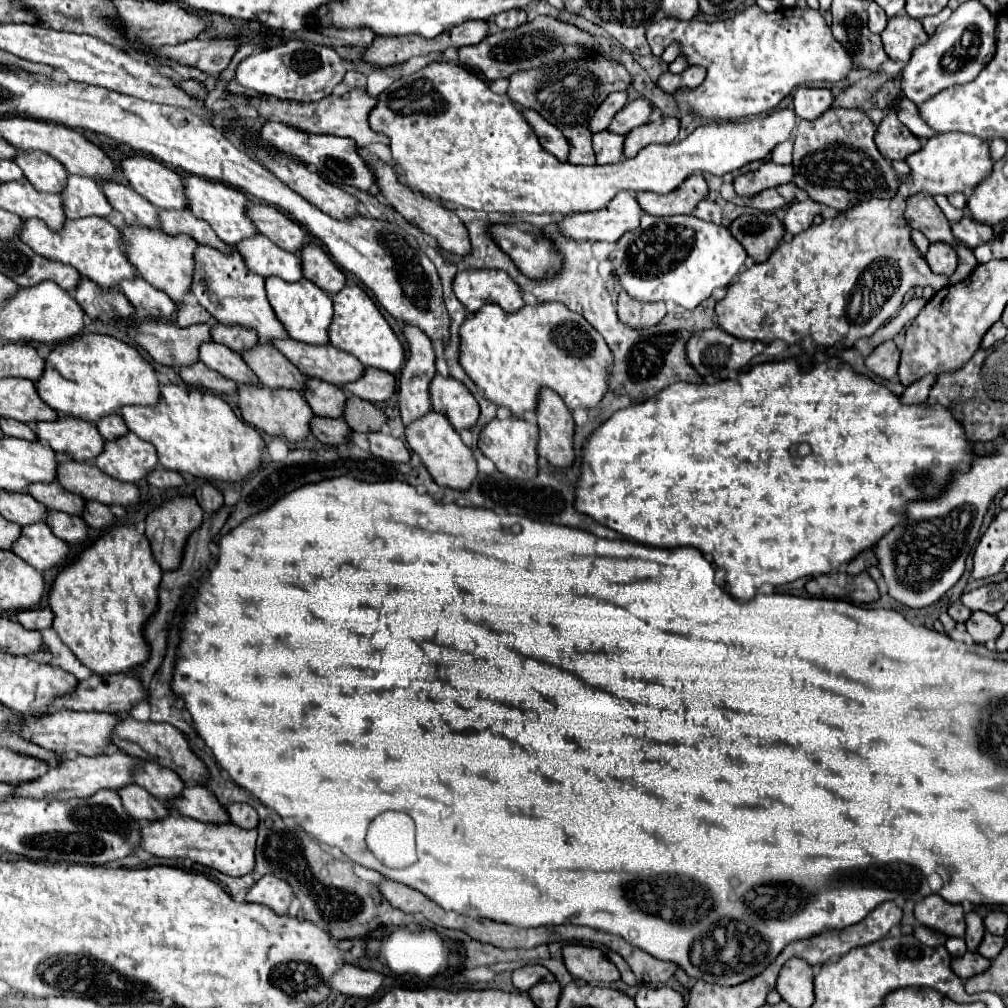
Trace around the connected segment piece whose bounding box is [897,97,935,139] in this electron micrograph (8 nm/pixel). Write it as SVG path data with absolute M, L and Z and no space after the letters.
M901 97L901 101L897 103L897 107L899 107L899 111L897 111L899 121L901 121L913 135L917 135L919 139L921 139L921 137L933 137L933 135L935 135L935 131L933 131L931 127L927 127L927 123L919 117L915 103L911 103L911 101L907 101L905 97Z

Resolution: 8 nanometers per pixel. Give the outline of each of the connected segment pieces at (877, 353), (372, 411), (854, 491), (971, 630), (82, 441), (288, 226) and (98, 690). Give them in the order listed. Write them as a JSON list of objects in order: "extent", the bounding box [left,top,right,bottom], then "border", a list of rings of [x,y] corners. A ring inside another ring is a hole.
[{"extent":[865,341,899,379],"border":[[[885,341],[881,345],[877,345],[865,359],[865,365],[869,371],[873,371],[875,375],[883,377],[883,379],[893,379],[897,375],[897,367],[899,367],[899,349],[895,345],[895,341]]]},{"extent":[343,397,387,433],"border":[[[359,397],[347,399],[343,419],[345,419],[345,423],[349,425],[351,431],[361,431],[361,433],[379,431],[387,421],[387,417],[381,409],[377,409],[373,403],[363,401]]]},{"extent":[575,357,971,601],"border":[[[831,357],[827,363],[811,365],[807,373],[799,369],[793,359],[779,363],[761,363],[741,373],[735,381],[719,381],[715,385],[693,385],[693,383],[673,383],[653,395],[645,403],[631,405],[619,409],[611,415],[611,419],[603,421],[583,443],[581,449],[581,475],[575,487],[575,509],[599,525],[605,525],[627,539],[653,545],[653,547],[681,547],[693,545],[707,559],[713,559],[717,567],[725,569],[725,583],[729,585],[729,593],[733,599],[749,601],[755,597],[757,589],[763,583],[769,585],[785,585],[797,581],[801,577],[815,577],[823,573],[837,571],[847,565],[855,555],[863,549],[871,549],[887,531],[891,531],[897,523],[905,519],[907,503],[915,499],[931,499],[939,495],[947,479],[951,479],[953,471],[965,471],[971,465],[971,443],[965,439],[963,427],[953,419],[951,411],[933,405],[903,405],[897,395],[893,395],[887,387],[875,383],[869,377],[857,375],[849,365],[841,359]],[[807,443],[811,453],[805,457],[795,455],[795,445]]]},{"extent":[965,611,1003,645],"border":[[[975,611],[965,625],[967,625],[967,633],[973,637],[973,641],[981,643],[981,645],[991,639],[997,639],[1003,631],[1003,625],[999,623],[999,619],[995,615],[983,613],[983,611]]]},{"extent":[33,419,103,461],"border":[[[83,419],[39,421],[33,427],[37,439],[49,445],[57,455],[67,455],[73,461],[93,461],[103,451],[103,437],[93,423]]]},{"extent":[247,203,307,253],"border":[[[249,203],[247,215],[251,221],[255,221],[255,227],[261,235],[269,237],[275,245],[285,251],[297,253],[307,241],[307,233],[303,231],[303,227],[275,207],[263,203]]]},{"extent":[55,675,147,715],"border":[[[91,675],[89,679],[79,681],[75,687],[75,695],[67,695],[67,699],[55,699],[57,709],[71,711],[105,711],[123,715],[129,713],[131,705],[145,699],[147,693],[141,687],[141,681],[127,675]]]}]

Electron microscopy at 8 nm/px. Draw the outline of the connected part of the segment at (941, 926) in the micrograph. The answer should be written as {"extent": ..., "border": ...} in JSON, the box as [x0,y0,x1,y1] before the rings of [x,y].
{"extent":[915,895,965,937],"border":[[[929,895],[915,905],[915,919],[931,929],[937,929],[949,937],[965,935],[965,913],[961,905],[951,905],[939,895]]]}

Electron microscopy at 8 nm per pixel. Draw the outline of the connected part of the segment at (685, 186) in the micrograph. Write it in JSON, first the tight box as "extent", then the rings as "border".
{"extent":[637,175,709,217],"border":[[[691,175],[691,179],[685,179],[681,187],[667,195],[655,195],[655,193],[637,193],[637,201],[643,207],[645,213],[667,217],[667,215],[679,215],[679,213],[693,213],[699,201],[703,201],[709,193],[709,187],[703,179],[703,175]]]}

